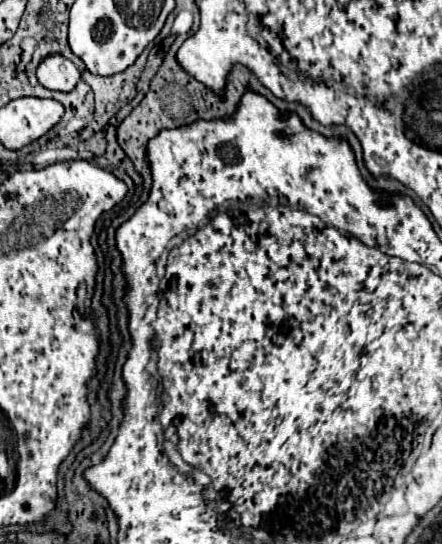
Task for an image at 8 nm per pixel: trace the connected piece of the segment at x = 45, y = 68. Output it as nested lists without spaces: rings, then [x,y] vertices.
[[[49,54],[37,66],[37,78],[49,90],[71,92],[75,88],[75,84],[79,82],[81,74],[69,58],[61,56],[61,54]]]

